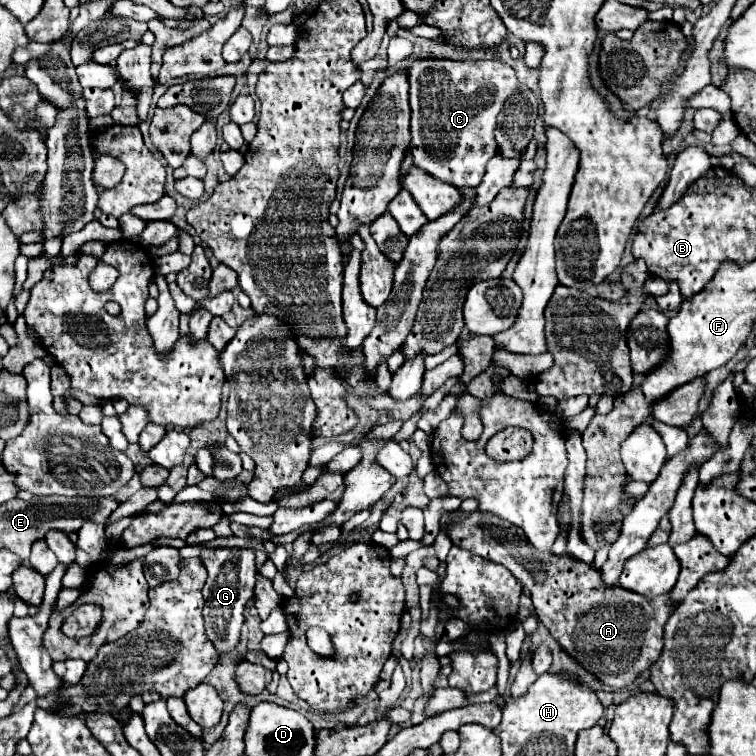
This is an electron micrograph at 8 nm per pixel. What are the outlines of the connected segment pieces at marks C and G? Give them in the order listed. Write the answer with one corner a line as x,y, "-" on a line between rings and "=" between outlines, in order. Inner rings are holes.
415,58
409,70
409,102
411,102
411,156
415,166
453,186
479,186
487,162
497,154
495,128
497,114
505,100
515,94
519,80
515,70
501,60
447,60
447,58
=
213,548
205,550
201,554
203,564
209,572
209,578
203,586
203,618
205,618
205,630
207,638
213,642
215,650
219,654
229,654
239,646
241,626
245,622
245,608
249,606
253,598
253,586
255,586
255,554
251,550
237,550
237,548

